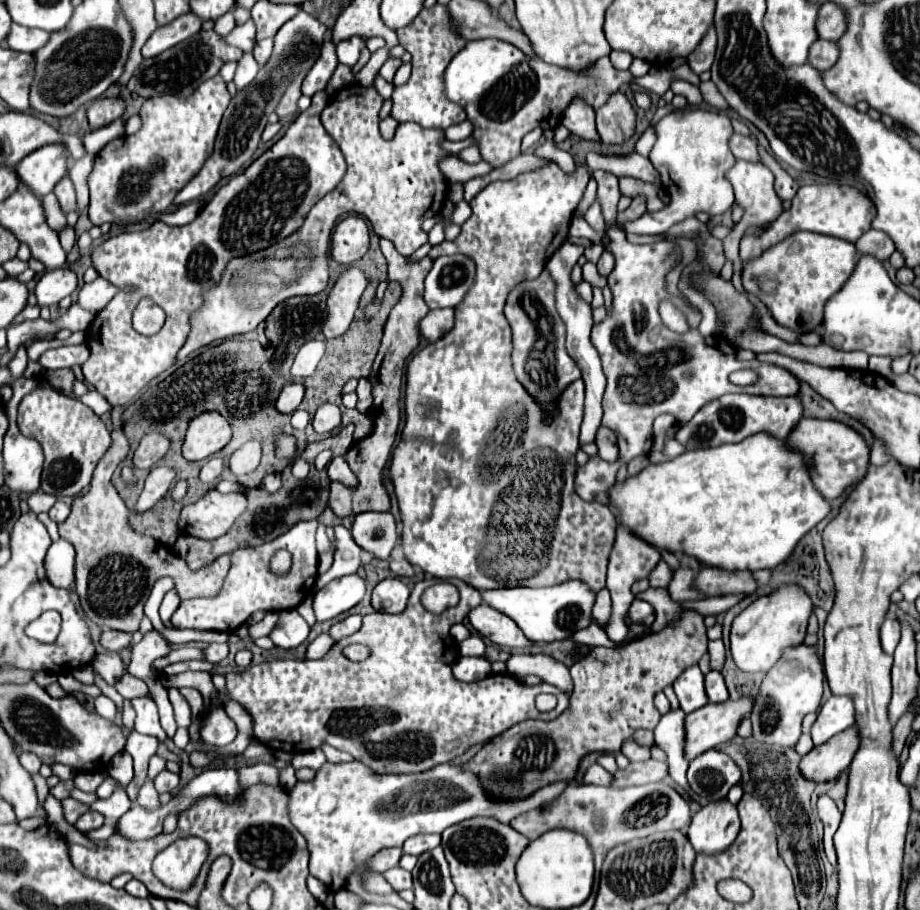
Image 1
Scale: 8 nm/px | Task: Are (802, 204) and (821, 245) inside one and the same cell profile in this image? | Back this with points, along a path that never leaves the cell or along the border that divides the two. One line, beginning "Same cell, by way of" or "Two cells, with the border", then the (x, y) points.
Two cells, with the border (765, 253), (769, 248), (785, 241), (793, 234), (800, 233), (800, 231), (834, 236), (835, 238), (842, 238), (847, 242), (855, 243)

